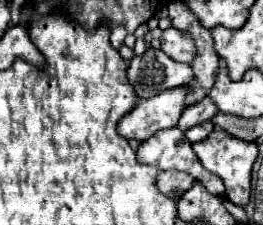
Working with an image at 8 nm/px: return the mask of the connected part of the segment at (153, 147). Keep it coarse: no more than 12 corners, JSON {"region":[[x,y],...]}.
{"region":[[180,127],[138,147],[138,161],[160,171],[184,171],[208,193],[224,183],[208,173]]}

